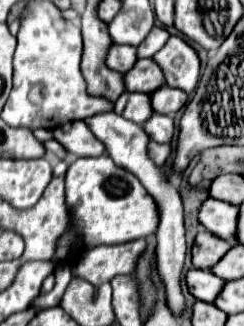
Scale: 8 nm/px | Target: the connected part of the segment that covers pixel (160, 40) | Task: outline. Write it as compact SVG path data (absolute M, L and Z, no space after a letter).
M153 27L151 33L147 35L147 39L137 47L137 57L153 57L169 39L169 31L165 27Z

